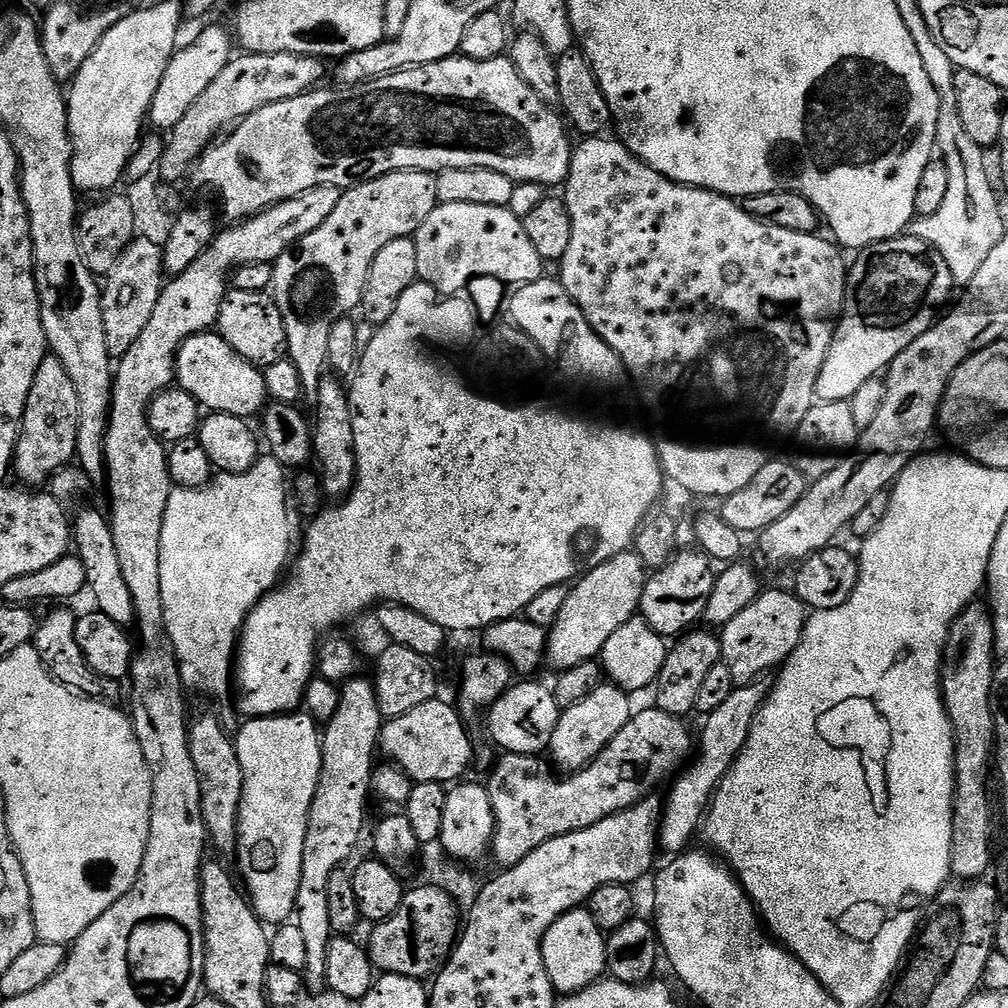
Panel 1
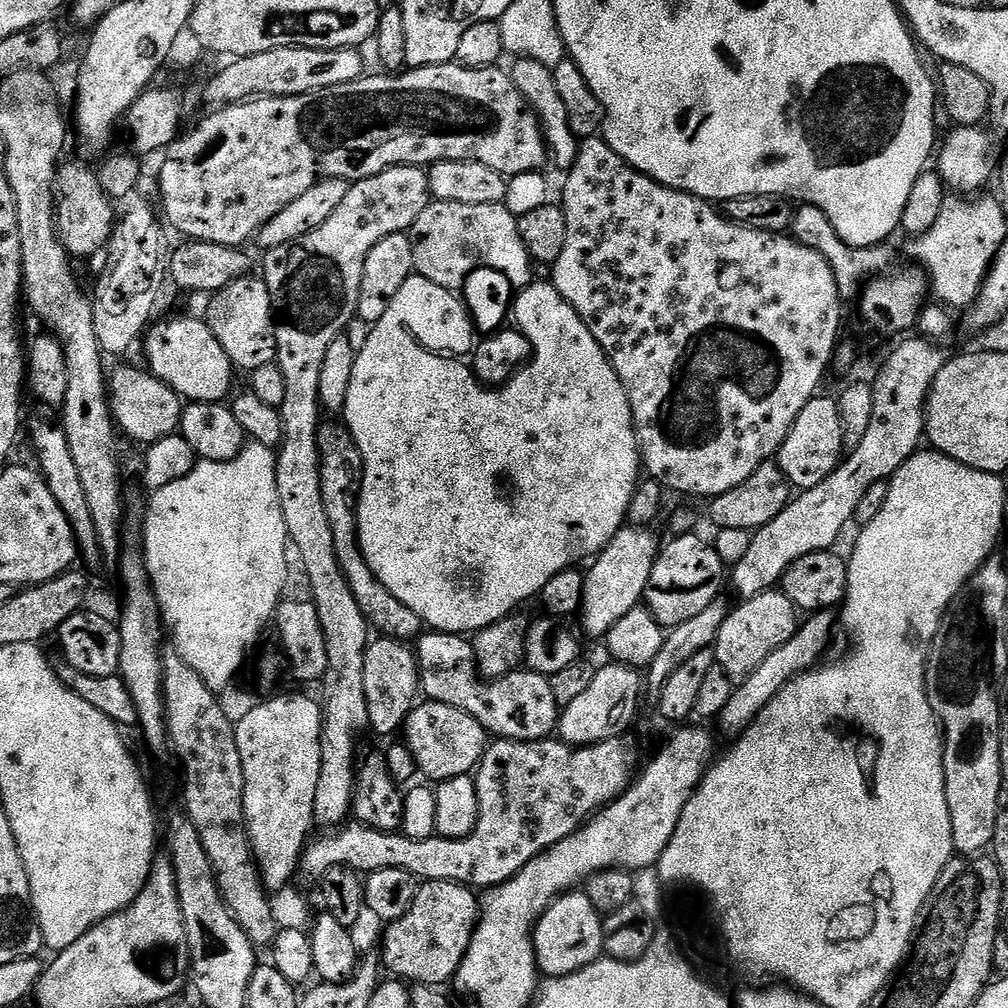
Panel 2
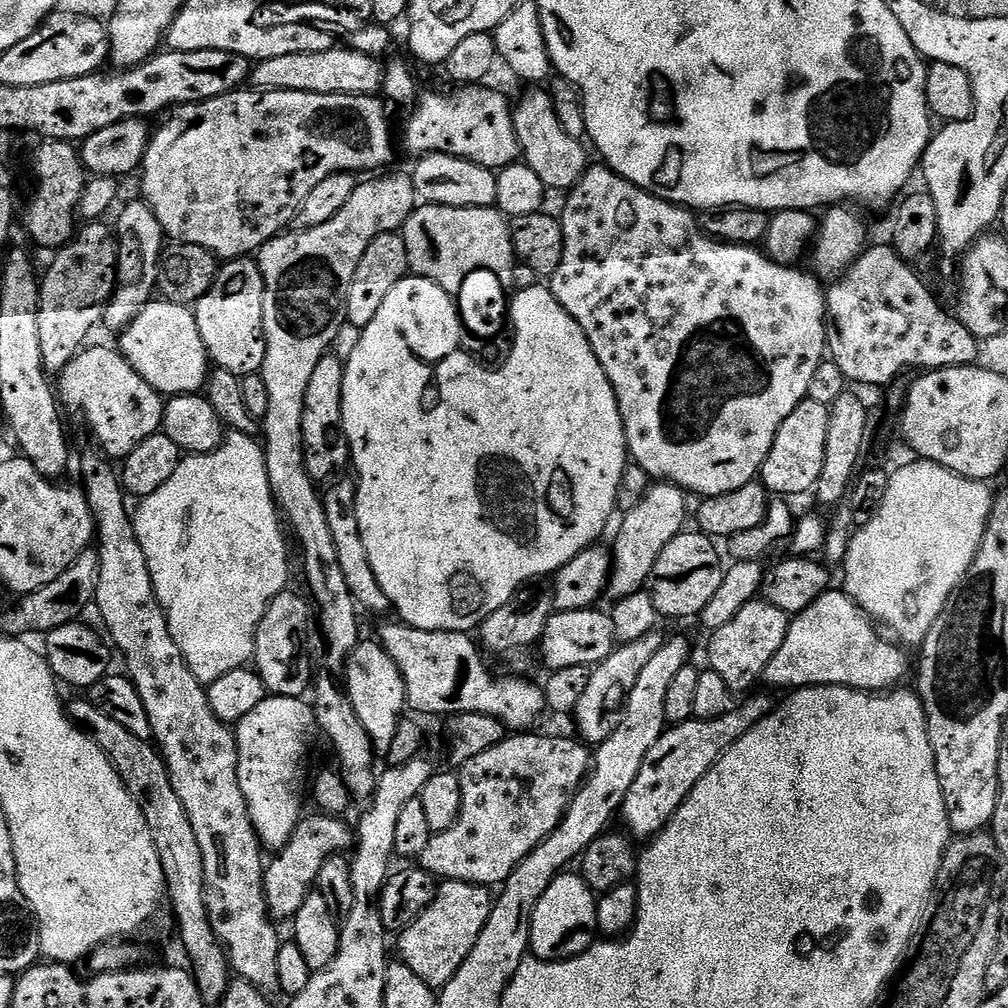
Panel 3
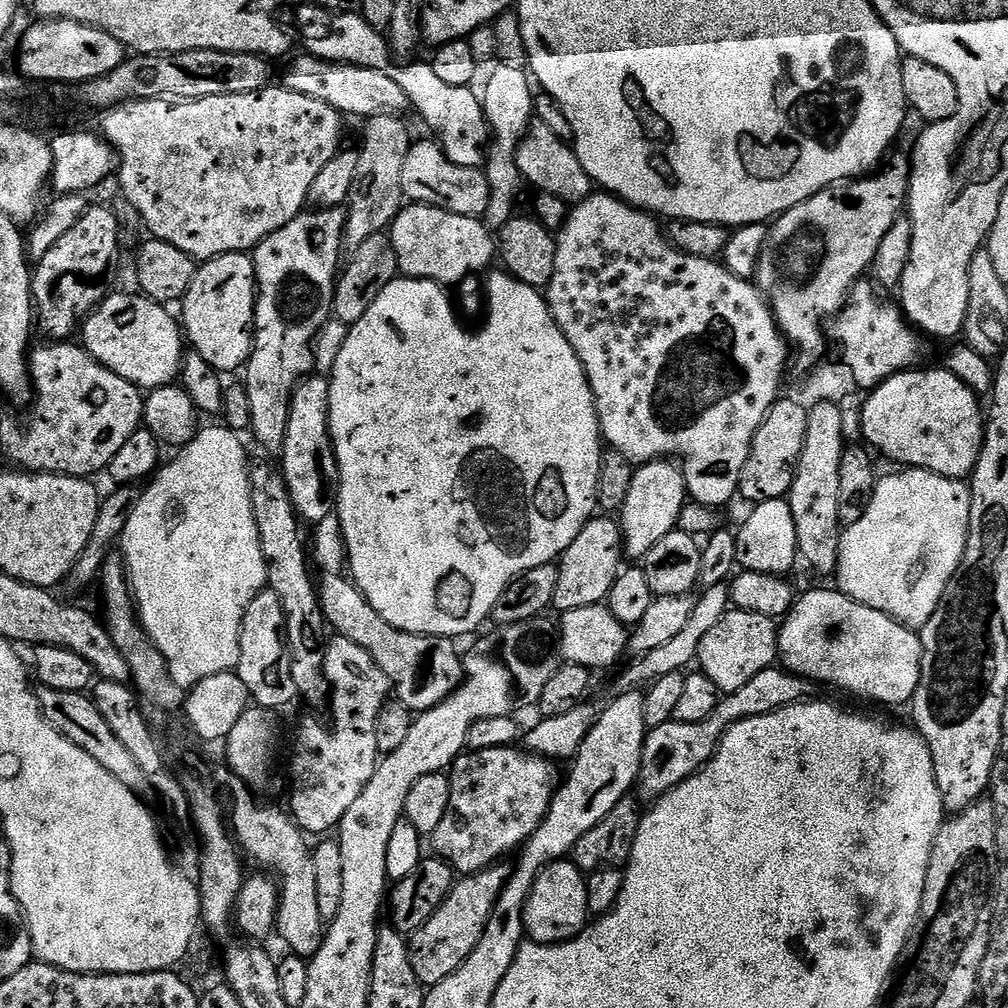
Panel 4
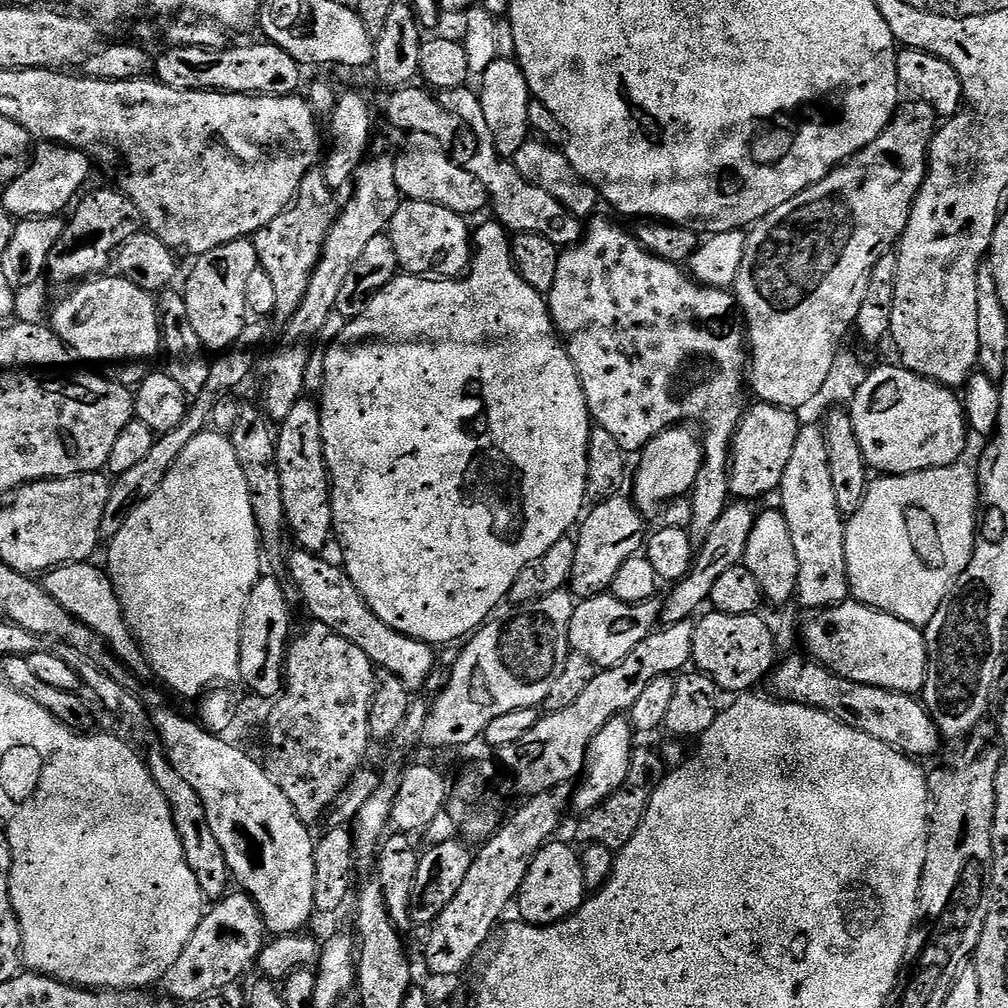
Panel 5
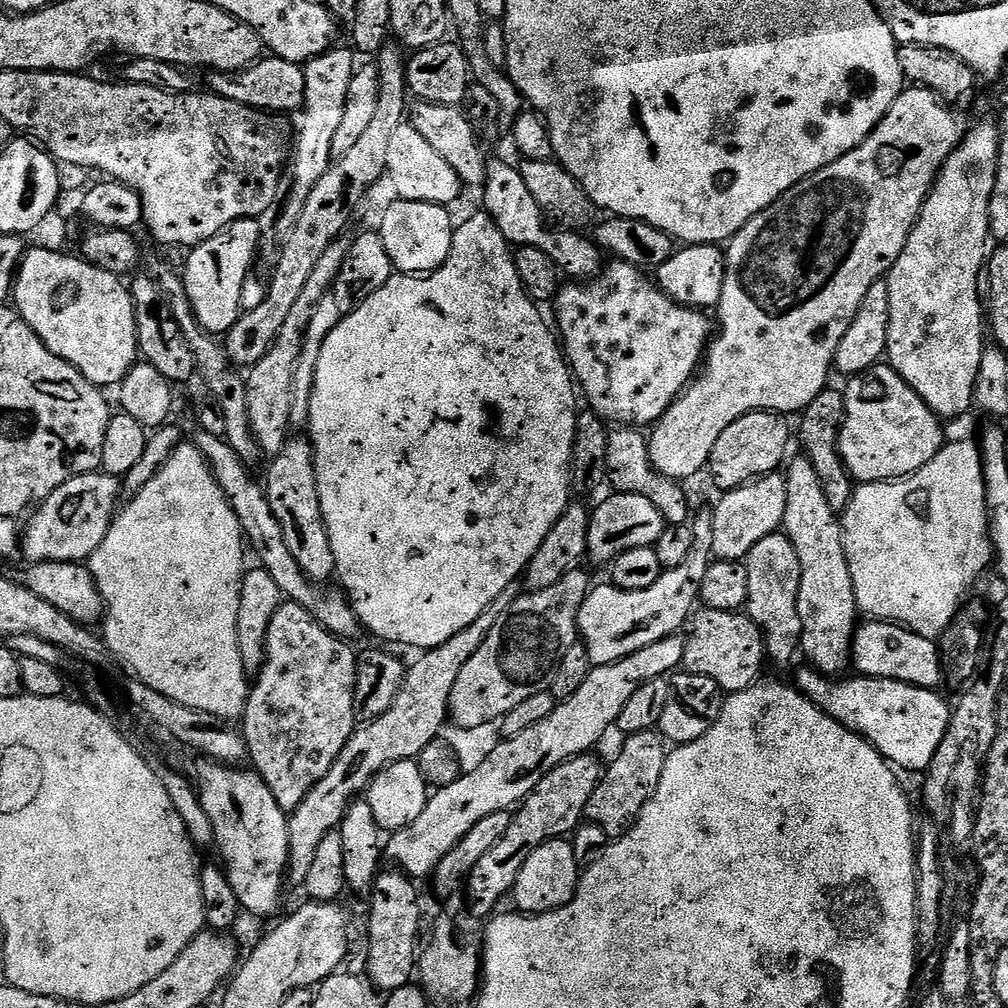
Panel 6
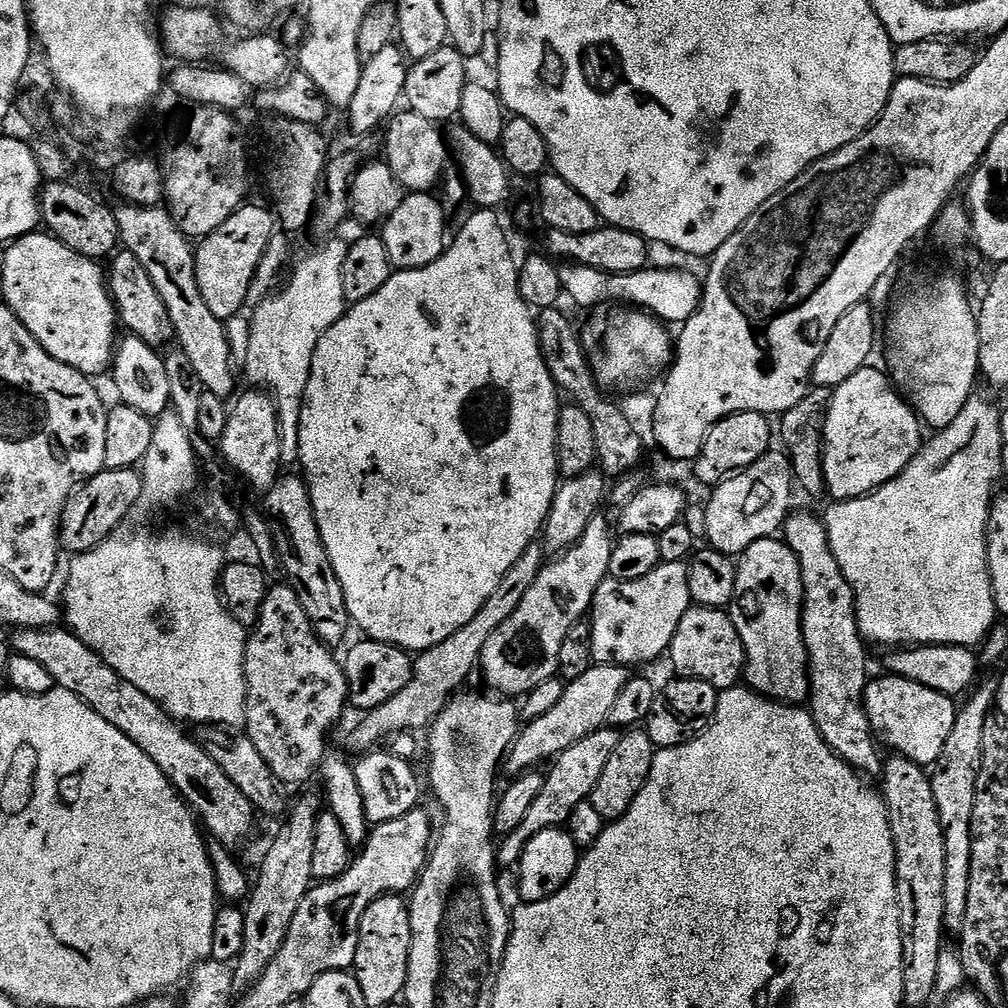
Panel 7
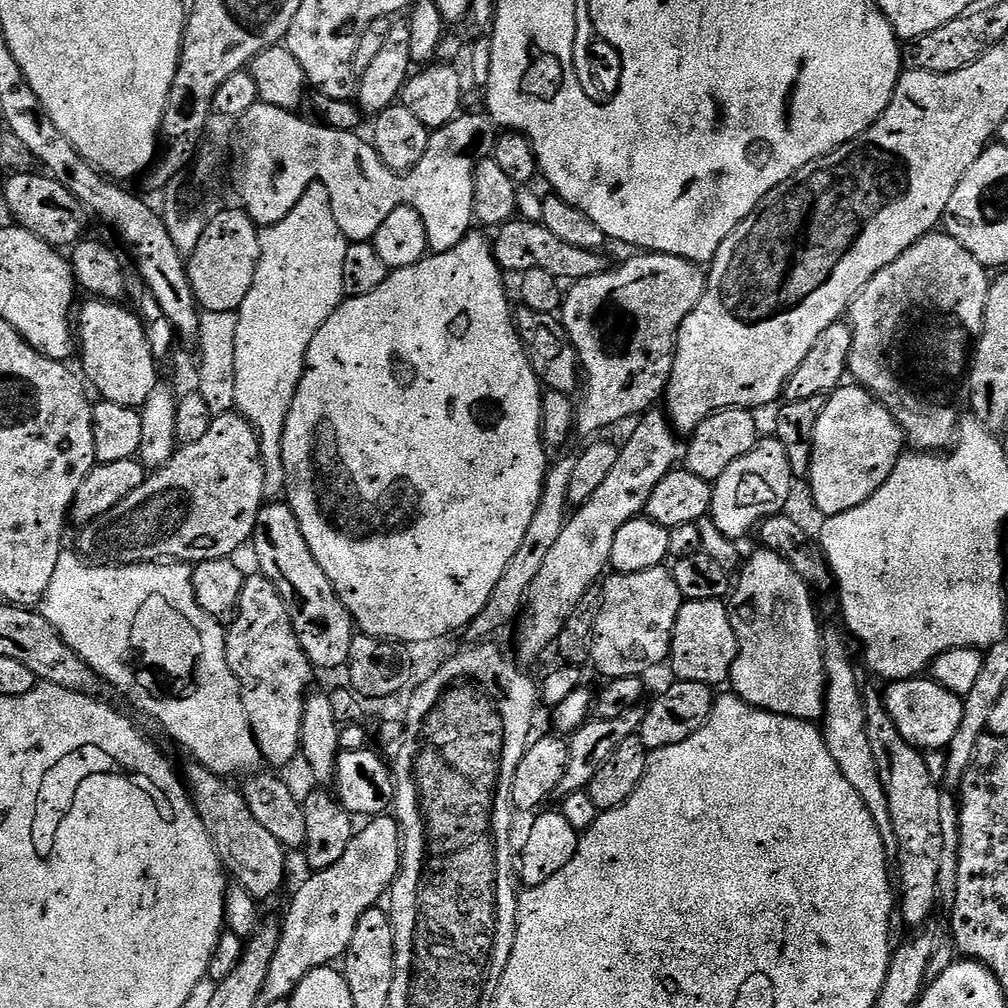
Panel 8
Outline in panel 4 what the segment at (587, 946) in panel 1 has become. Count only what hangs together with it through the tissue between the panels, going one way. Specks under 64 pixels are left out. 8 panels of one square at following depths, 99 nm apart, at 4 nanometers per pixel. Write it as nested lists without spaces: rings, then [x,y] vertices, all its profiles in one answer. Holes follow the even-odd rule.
[[[571,859],[559,860],[557,864],[551,864],[544,869],[536,879],[534,890],[524,907],[524,931],[527,939],[533,944],[561,944],[567,940],[573,940],[579,932],[584,931],[590,923],[588,910],[588,882],[585,873],[573,864]]]

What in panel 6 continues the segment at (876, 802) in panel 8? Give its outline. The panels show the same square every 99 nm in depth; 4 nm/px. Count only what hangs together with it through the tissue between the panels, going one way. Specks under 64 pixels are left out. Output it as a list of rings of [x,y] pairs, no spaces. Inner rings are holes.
[[[806,458],[787,465],[788,472],[783,473],[786,486],[786,508],[782,525],[783,535],[794,546],[800,563],[800,585],[798,586],[798,618],[802,622],[799,651],[809,665],[829,678],[839,677],[852,664],[852,638],[858,627],[858,609],[854,582],[850,578],[850,566],[844,549],[844,529],[841,517],[830,510],[826,496],[822,494],[821,483],[814,474],[814,466]]]

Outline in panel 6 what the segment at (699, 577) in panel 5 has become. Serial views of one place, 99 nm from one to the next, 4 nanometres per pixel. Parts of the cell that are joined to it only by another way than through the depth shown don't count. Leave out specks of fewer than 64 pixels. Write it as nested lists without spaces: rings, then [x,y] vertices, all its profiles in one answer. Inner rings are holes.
[[[775,472],[770,475],[761,476],[749,484],[745,484],[734,491],[723,493],[718,504],[711,509],[713,527],[712,555],[716,560],[743,561],[749,550],[764,537],[773,535],[782,525],[786,508],[786,486],[781,473]]]

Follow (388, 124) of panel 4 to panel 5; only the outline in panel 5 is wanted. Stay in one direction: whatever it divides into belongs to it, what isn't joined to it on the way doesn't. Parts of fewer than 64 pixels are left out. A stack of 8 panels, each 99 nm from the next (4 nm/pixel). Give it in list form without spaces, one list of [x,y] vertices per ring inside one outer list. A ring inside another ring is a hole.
[[[391,155],[374,156],[365,159],[360,171],[356,173],[354,187],[351,189],[352,197],[349,198],[348,205],[341,212],[339,209],[338,215],[333,219],[316,269],[312,271],[310,286],[306,290],[302,306],[298,306],[295,314],[283,325],[284,333],[280,336],[280,345],[268,360],[262,411],[269,421],[285,420],[290,410],[305,395],[306,370],[314,351],[312,343],[320,340],[320,331],[322,326],[326,326],[326,318],[336,312],[338,293],[341,292],[350,270],[354,270],[354,262],[358,262],[362,250],[366,250],[372,239],[387,233],[388,224],[402,203],[398,182],[394,182],[395,159]]]

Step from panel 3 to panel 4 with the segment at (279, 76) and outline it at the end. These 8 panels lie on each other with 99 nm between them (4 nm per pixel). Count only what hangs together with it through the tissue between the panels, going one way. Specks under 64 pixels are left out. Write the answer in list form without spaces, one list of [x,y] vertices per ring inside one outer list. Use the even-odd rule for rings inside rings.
[[[300,54],[289,66],[286,86],[298,94],[318,98],[334,106],[342,114],[353,112],[361,118],[400,114],[403,113],[403,108],[409,107],[406,90],[402,90],[402,86],[398,86],[398,82],[394,82],[394,78],[388,72],[354,64],[336,64],[333,60],[323,60],[307,54]]]

